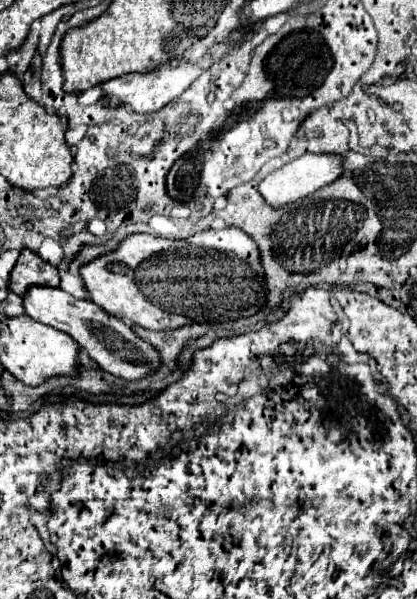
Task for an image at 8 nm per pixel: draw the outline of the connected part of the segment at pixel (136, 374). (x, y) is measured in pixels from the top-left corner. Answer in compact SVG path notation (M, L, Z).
M32 286L24 296L26 314L42 324L54 326L70 334L88 354L94 358L102 370L122 378L122 380L140 380L156 372L162 366L162 354L152 348L146 340L134 334L134 330L120 318L110 316L90 300L78 300L62 288Z

